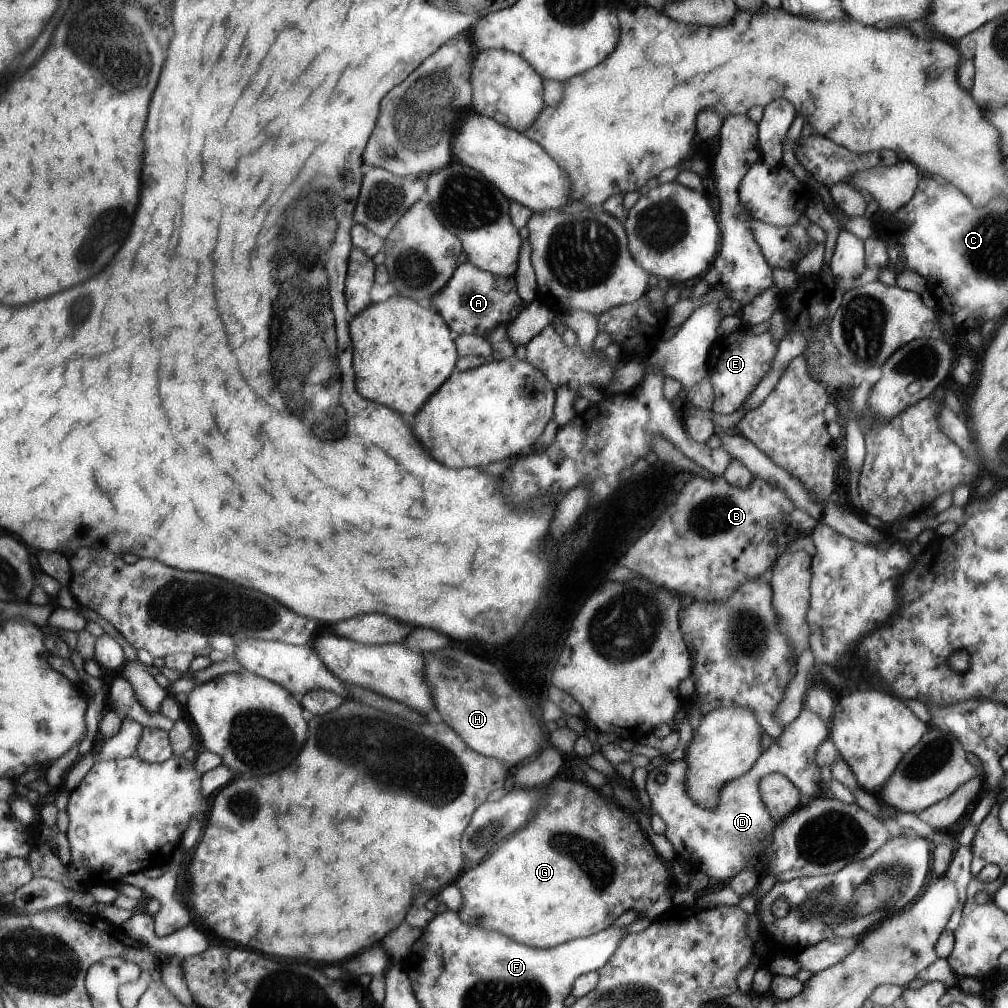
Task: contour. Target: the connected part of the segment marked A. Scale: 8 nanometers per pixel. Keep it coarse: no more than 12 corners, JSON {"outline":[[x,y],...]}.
{"outline":[[457,266],[431,304],[482,337],[525,306],[513,276]]}

